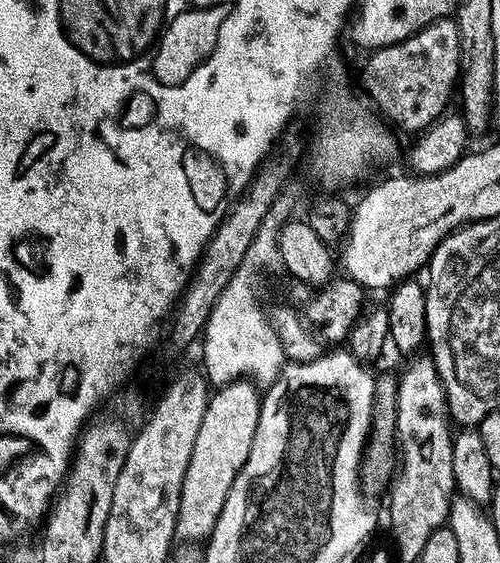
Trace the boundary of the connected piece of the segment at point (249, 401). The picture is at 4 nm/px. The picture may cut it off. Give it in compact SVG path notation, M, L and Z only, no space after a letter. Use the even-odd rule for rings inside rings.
M234 379L231 383L222 384L219 391L210 396L205 409L205 417L201 417L201 429L197 432L197 442L193 445L193 457L189 457L189 469L185 469L185 481L181 485L181 505L177 509L177 525L175 538L182 541L210 539L217 525L217 517L221 517L221 509L225 505L225 497L229 497L229 489L233 489L233 481L237 481L237 473L241 473L241 465L249 461L249 449L253 449L253 433L257 433L259 420L260 388L249 379Z

